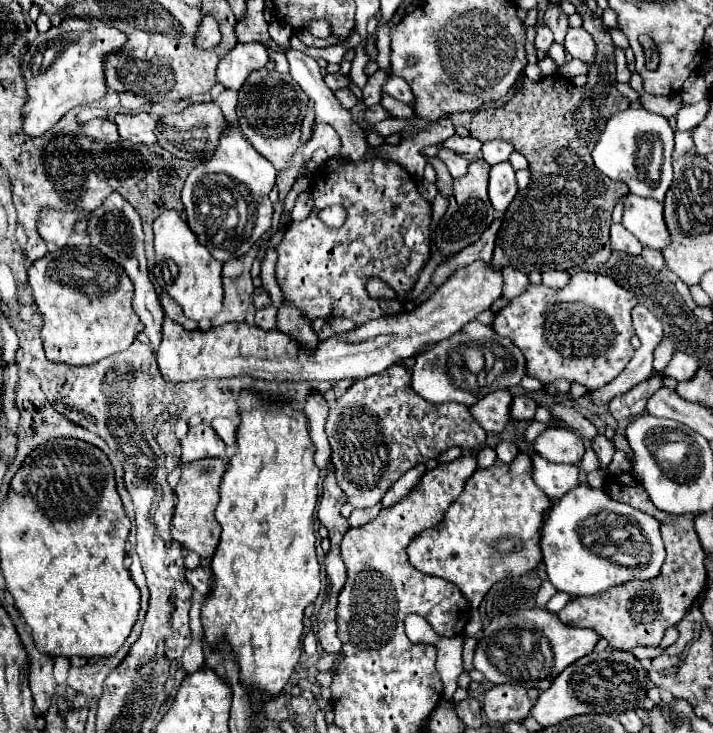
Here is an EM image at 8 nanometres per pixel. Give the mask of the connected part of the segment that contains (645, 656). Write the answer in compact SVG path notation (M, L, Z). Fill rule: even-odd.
M639 646L633 650L634 656L641 662L645 670L650 669L650 662L653 657L658 657L663 653L663 649L652 646ZM643 661L648 661L646 664Z

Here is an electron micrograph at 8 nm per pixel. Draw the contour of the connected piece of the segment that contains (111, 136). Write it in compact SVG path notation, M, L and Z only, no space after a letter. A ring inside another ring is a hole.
M93 119L81 125L81 133L87 135L93 141L105 141L105 143L113 143L119 139L117 135L117 127L113 121L109 119Z

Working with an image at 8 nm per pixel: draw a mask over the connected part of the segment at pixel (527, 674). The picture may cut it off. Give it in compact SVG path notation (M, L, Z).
M527 609L515 615L495 617L479 635L473 665L491 683L515 683L545 691L553 679L577 659L589 655L599 641L595 631L563 625L555 613L547 609Z

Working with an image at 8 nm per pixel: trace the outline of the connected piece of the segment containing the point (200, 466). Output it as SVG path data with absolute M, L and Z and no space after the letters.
M201 459L201 463L181 465L181 471L181 479L175 487L177 505L171 519L171 535L185 549L195 551L201 557L213 557L221 535L221 527L215 519L215 507L219 503L219 483L225 473L225 465L221 459Z

